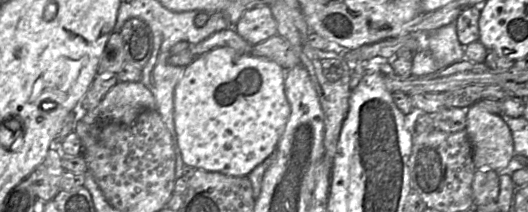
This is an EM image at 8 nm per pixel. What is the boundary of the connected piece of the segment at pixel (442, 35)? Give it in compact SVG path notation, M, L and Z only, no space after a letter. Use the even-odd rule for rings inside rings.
M456 20L432 31L427 36L427 47L433 53L438 70L465 59L465 46L458 39Z

